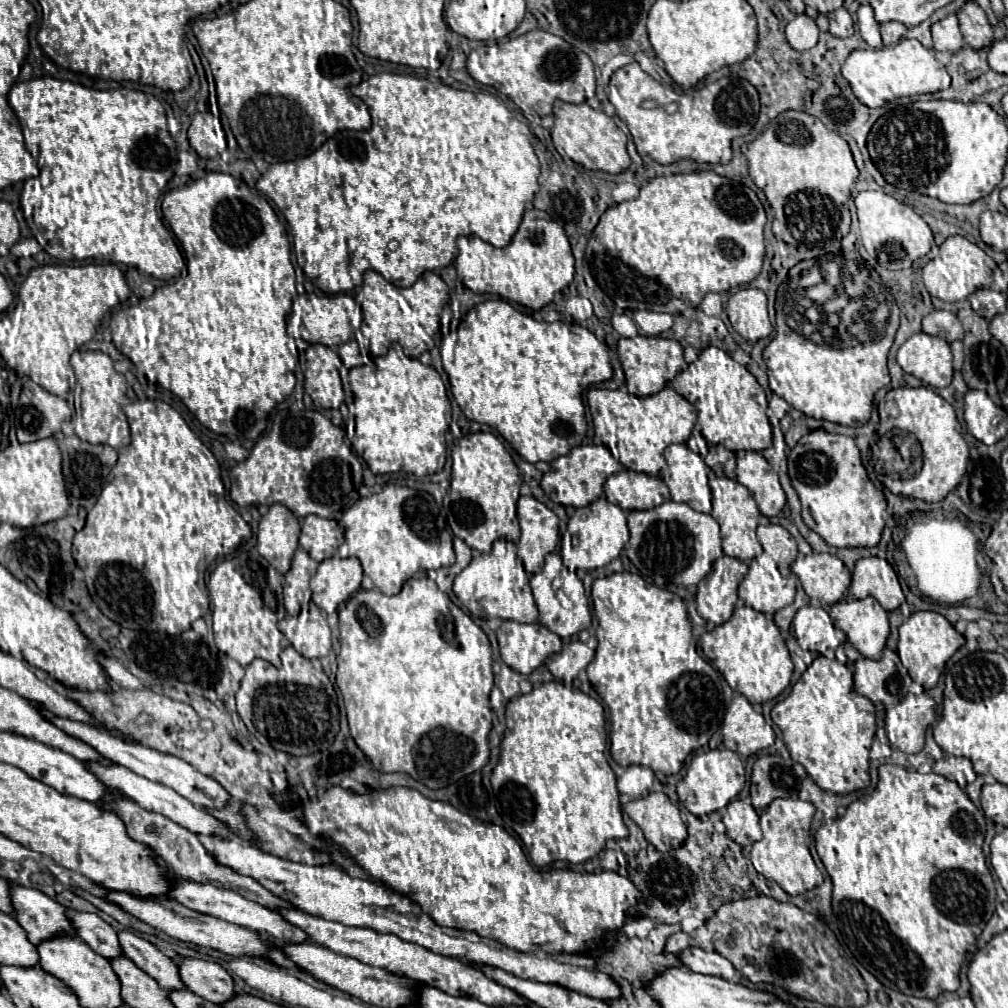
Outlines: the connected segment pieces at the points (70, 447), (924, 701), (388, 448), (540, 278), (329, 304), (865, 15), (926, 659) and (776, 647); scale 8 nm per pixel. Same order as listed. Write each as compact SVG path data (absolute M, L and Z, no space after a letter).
M64 437L60 441L60 449L62 449L62 471L66 479L66 491L68 491L70 505L72 509L82 507L88 511L98 501L98 495L102 487L106 485L108 473L114 467L118 455L110 445L92 445L92 443L80 441L78 437Z
M928 693L906 695L886 713L886 733L892 747L902 753L918 753L924 747L928 725L936 721L936 701Z
M394 343L388 355L374 359L372 365L350 369L350 387L356 405L356 435L352 447L374 475L394 473L408 465L408 473L418 477L441 471L446 462L446 431L451 406L444 381L430 365L406 357Z
M534 211L524 215L512 243L504 249L496 249L476 235L458 237L456 245L456 271L470 291L496 293L534 311L552 303L554 295L570 285L574 277L574 257L564 229L552 219L540 219Z
M304 293L297 296L292 304L292 312L287 322L287 332L295 339L308 343L320 343L326 347L340 347L350 341L354 332L361 326L362 313L356 300L345 293L316 295Z
M860 5L858 9L858 29L862 39L870 45L870 47L882 47L882 39L880 39L880 29L878 29L878 21L874 19L874 11L870 5Z
M918 611L900 625L900 639L898 639L898 657L902 665L908 669L912 681L920 683L926 691L936 687L946 661L964 645L964 637L948 623L948 619L934 611Z
M736 607L734 615L726 623L701 637L700 647L706 660L724 675L728 685L750 699L750 703L766 703L778 697L790 685L794 665L786 643L776 623L752 607Z

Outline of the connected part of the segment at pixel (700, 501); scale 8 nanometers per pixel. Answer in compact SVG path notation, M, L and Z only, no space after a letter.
M680 443L680 445L668 445L664 449L664 457L666 457L666 475L662 477L664 483L668 485L670 489L670 497L672 501L678 501L678 503L688 503L694 511L700 511L700 513L710 513L712 509L712 493L710 493L710 487L708 487L708 465L704 463L704 459L700 455L696 455L694 451L688 449L688 445Z

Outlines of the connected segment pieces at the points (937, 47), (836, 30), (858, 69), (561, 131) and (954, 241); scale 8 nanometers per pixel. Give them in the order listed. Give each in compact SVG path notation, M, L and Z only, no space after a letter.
M948 15L946 19L932 25L932 41L934 41L934 45L932 45L934 51L956 53L964 47L964 39L958 29L956 15Z
M844 7L828 13L828 21L830 21L830 33L834 37L850 37L854 33L854 23L852 17L848 15L848 11Z
M900 39L882 49L856 49L842 65L842 77L850 83L854 95L866 107L882 107L888 101L908 95L934 93L950 87L950 75L942 63L936 61L932 49L926 49L916 39Z
M556 101L554 103L554 127L552 141L557 152L562 157L568 157L574 163L590 169L590 171L606 171L606 173L622 173L632 163L626 153L626 135L618 129L612 117L602 111L592 109L590 105L574 105Z
M948 237L940 245L940 257L928 261L922 267L922 281L932 297L938 297L942 301L962 301L974 291L988 289L992 285L992 269L986 265L984 259L986 253L978 245L970 243L966 237Z

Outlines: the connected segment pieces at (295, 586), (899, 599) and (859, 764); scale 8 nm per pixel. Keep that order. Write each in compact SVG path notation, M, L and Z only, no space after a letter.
M298 549L292 559L292 567L286 573L284 583L284 605L290 617L296 617L302 611L302 605L310 601L310 587L308 581L316 573L318 563L306 555L306 551Z
M864 557L856 561L850 593L856 599L874 597L886 611L894 611L904 603L904 593L894 569L880 557Z
M816 657L794 683L790 695L772 709L772 721L782 729L790 757L802 763L820 789L838 795L870 785L868 753L876 731L874 703L854 691L852 680L847 665Z

